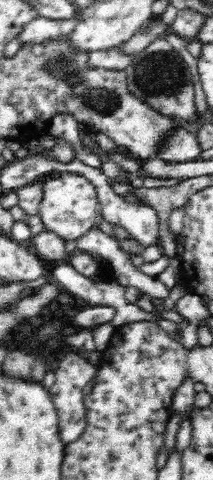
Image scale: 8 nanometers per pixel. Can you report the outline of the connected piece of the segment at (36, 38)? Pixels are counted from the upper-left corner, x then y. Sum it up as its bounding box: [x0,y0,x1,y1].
[17,18,77,45]

